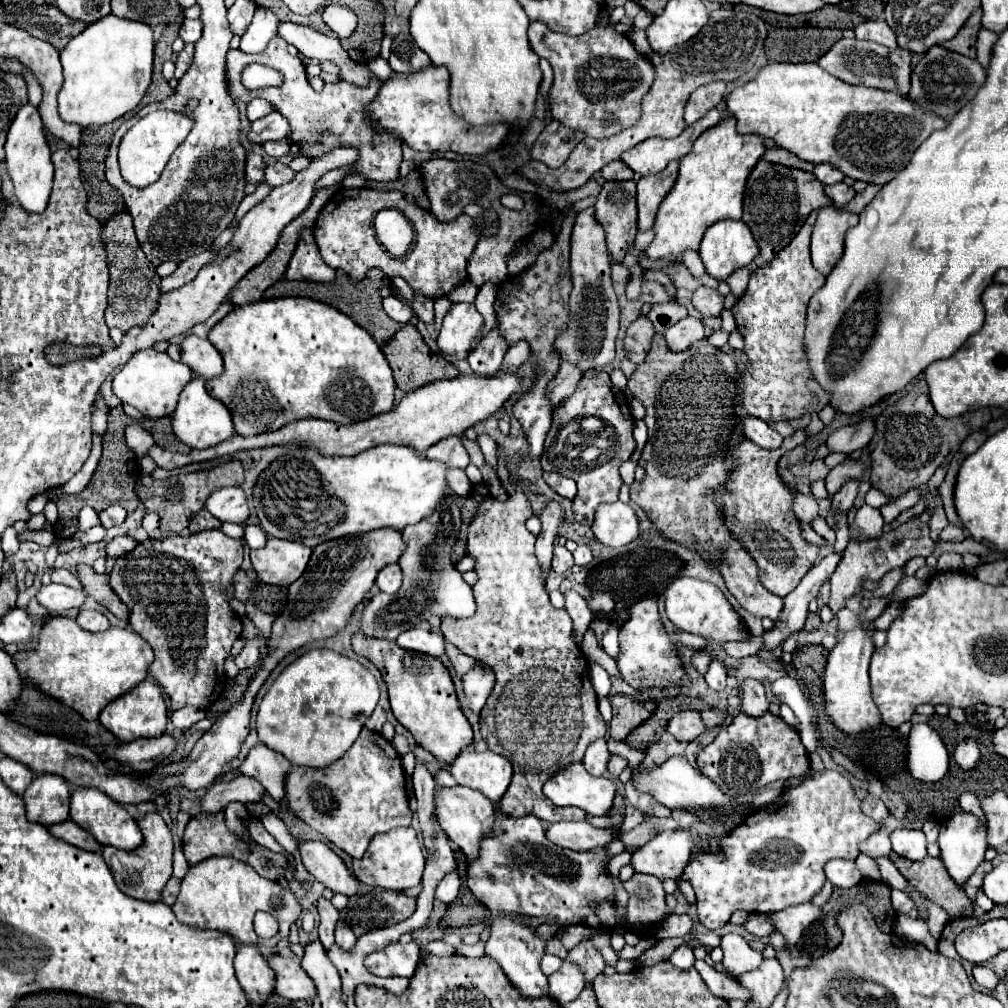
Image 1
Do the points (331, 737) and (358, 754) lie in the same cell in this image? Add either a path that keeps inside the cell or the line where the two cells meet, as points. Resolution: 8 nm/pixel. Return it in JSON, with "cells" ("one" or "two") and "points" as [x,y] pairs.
{"cells":"two","points":[[293,765],[317,769],[330,766],[330,764],[344,756],[360,735],[362,728],[365,727]]}

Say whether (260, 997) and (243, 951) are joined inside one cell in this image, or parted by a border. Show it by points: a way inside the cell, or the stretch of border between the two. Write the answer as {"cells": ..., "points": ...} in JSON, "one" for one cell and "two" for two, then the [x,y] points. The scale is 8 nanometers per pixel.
{"cells":"one","points":[[254,995]]}

